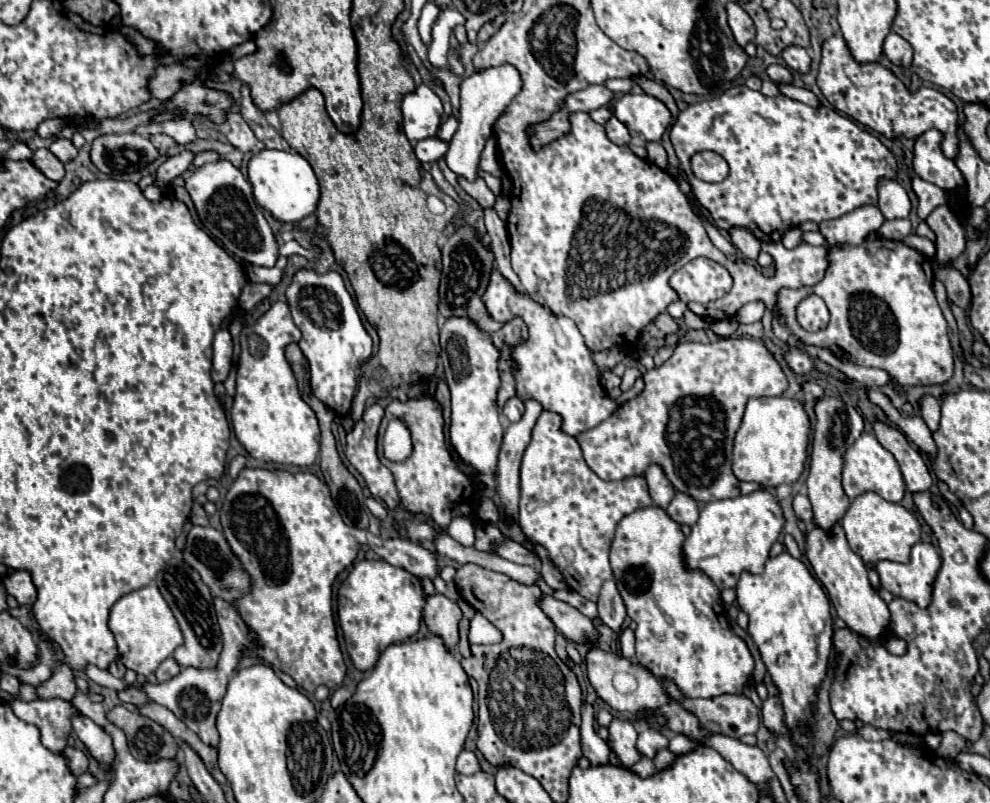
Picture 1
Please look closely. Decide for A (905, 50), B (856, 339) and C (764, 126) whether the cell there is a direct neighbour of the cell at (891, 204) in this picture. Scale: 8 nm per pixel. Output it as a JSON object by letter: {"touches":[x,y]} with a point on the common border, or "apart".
{"A":"apart","B":{"touches":[881,212]},"C":{"touches":[876,187]}}

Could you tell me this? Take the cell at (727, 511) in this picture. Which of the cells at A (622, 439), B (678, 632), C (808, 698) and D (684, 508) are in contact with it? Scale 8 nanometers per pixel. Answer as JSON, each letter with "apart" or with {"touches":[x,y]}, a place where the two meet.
{"A":{"touches":[720,498]},"B":{"touches":[698,569]},"C":{"touches":[751,572]},"D":{"touches":[698,516]}}

